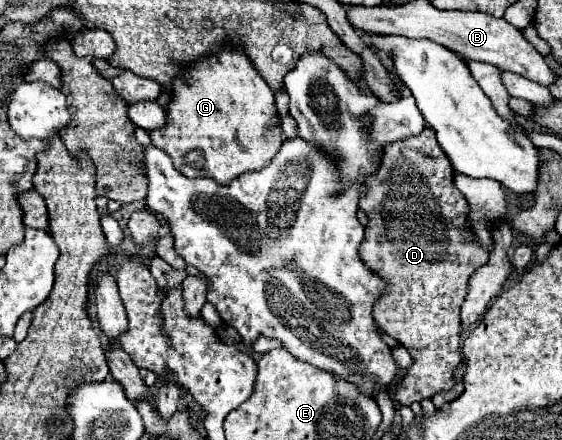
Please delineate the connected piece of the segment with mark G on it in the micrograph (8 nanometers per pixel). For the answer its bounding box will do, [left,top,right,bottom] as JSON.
[149,42,281,184]

